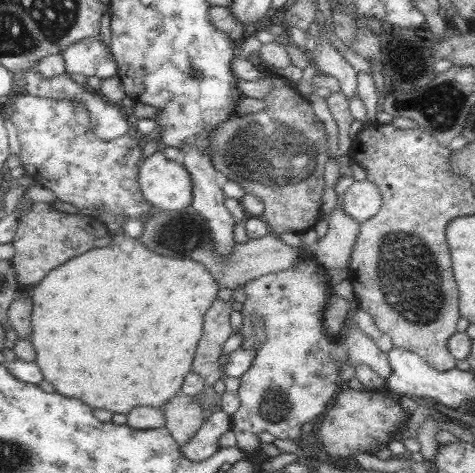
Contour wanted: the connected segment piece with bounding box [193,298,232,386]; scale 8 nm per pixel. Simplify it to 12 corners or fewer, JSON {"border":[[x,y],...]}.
{"border":[[216,298],[205,315],[193,369],[211,386],[232,334],[228,306]]}

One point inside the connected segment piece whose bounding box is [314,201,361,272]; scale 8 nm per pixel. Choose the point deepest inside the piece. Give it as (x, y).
(334, 250)

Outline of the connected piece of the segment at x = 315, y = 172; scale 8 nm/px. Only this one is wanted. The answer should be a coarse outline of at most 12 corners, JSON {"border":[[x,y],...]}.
{"border":[[271,75],[266,108],[211,139],[214,168],[262,199],[271,233],[321,217],[328,139]]}

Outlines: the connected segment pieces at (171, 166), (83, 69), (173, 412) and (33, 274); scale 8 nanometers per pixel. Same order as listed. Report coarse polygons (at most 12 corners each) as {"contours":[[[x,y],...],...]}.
{"contours":[[[162,151],[142,164],[140,182],[156,209],[192,204],[191,171]],[[102,38],[64,52],[65,74],[112,78],[120,65]],[[185,394],[169,403],[167,427],[182,447],[203,426],[204,412]],[[36,203],[18,216],[12,260],[29,288],[109,247],[92,215]]]}

